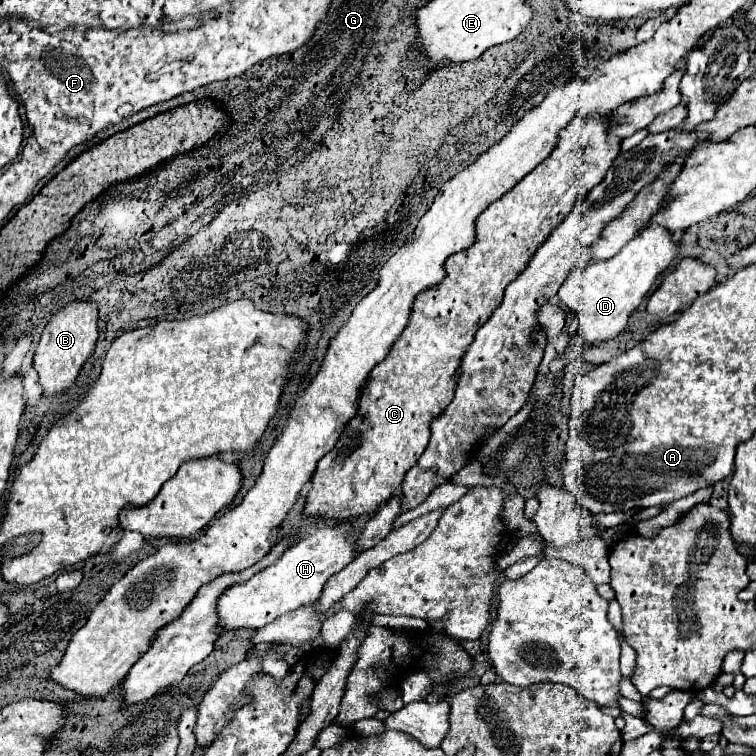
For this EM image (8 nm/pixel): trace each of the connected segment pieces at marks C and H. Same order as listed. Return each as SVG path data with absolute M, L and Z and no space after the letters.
M573 119L571 125L561 131L559 143L549 159L537 165L511 191L507 191L501 199L491 203L483 211L483 215L479 215L475 223L477 243L467 251L451 257L447 261L447 279L431 287L431 291L423 291L423 295L415 299L407 331L399 337L399 343L391 347L387 359L383 359L383 363L379 363L371 371L361 393L357 415L347 423L337 445L319 461L315 469L313 489L307 495L305 515L351 521L355 517L375 513L403 483L405 473L429 443L431 421L437 419L453 399L457 381L455 375L465 351L475 341L475 331L501 305L505 287L527 269L543 239L547 239L551 231L573 211L579 197L587 195L587 191L591 191L595 183L603 181L603 175L619 155L621 139L609 137L609 125L611 119Z
M335 523L331 527L319 527L309 537L301 539L299 543L291 545L283 557L263 569L261 573L253 575L247 583L229 587L217 603L219 625L223 629L241 629L241 627L263 627L273 619L299 609L301 605L315 603L321 593L323 585L329 577L339 573L347 567L355 557L359 557L357 541L359 533L353 523Z

